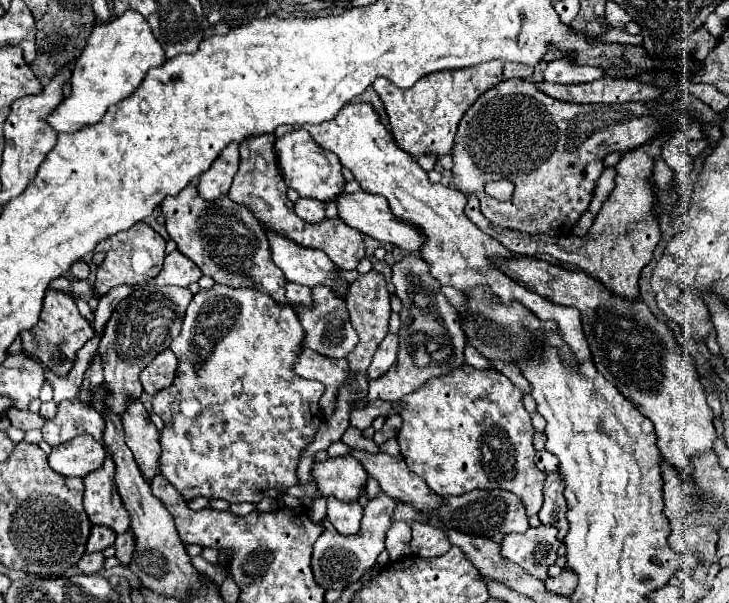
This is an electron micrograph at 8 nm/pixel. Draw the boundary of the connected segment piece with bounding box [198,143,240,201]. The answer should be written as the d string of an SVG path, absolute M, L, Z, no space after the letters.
M230 143L230 147L226 147L226 151L222 151L222 155L214 161L214 167L210 167L206 175L200 175L198 183L200 197L206 201L216 201L228 195L232 179L238 171L238 161L240 161L238 143Z

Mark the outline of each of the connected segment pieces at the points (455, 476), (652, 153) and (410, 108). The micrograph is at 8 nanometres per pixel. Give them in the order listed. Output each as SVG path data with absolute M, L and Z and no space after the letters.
M466 365L462 371L454 371L454 375L430 379L418 395L406 395L406 399L402 399L404 409L400 413L402 429L398 433L398 443L408 469L420 475L440 497L464 495L474 489L506 489L518 495L528 517L536 515L544 501L542 487L546 475L534 463L536 451L532 447L532 437L536 431L520 399L522 393L500 371L478 371Z
M662 135L662 139L654 139L654 143L646 143L640 149L628 151L624 153L624 157L620 159L620 163L616 165L616 187L610 193L610 199L602 205L594 225L588 229L588 233L584 237L576 237L576 235L566 235L566 237L550 237L550 235L528 235L528 233L520 233L520 231L508 231L506 228L496 227L492 223L476 223L484 233L488 233L494 239L500 239L500 243L518 255L552 255L556 259L560 259L562 263L570 263L580 267L582 271L590 273L592 277L596 277L612 295L634 301L638 297L638 277L642 267L652 259L654 247L658 245L660 239L660 229L658 229L658 221L654 217L654 183L650 181L652 177L652 165L654 159L660 157L660 145L668 139L668 135Z
M482 63L482 67L470 67L470 71L442 71L438 75L426 75L414 87L402 91L394 87L388 79L376 79L374 91L380 95L390 127L392 137L406 153L412 157L422 155L436 155L438 159L452 153L454 135L458 123L466 109L490 87L502 81L502 67L504 63Z

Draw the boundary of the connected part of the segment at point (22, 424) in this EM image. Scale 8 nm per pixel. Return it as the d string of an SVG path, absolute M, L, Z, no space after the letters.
M8 411L6 413L10 423L22 431L28 431L28 429L42 429L44 427L44 419L38 415L38 413L32 413L32 411Z

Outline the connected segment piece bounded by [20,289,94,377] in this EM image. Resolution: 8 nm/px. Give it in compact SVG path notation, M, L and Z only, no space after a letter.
M48 289L46 297L44 297L44 307L42 307L38 325L20 335L22 351L38 357L42 361L42 365L46 365L56 377L66 377L70 373L70 369L74 367L78 349L92 337L94 337L92 323L80 315L80 311L76 307L76 299L56 293L52 289Z

